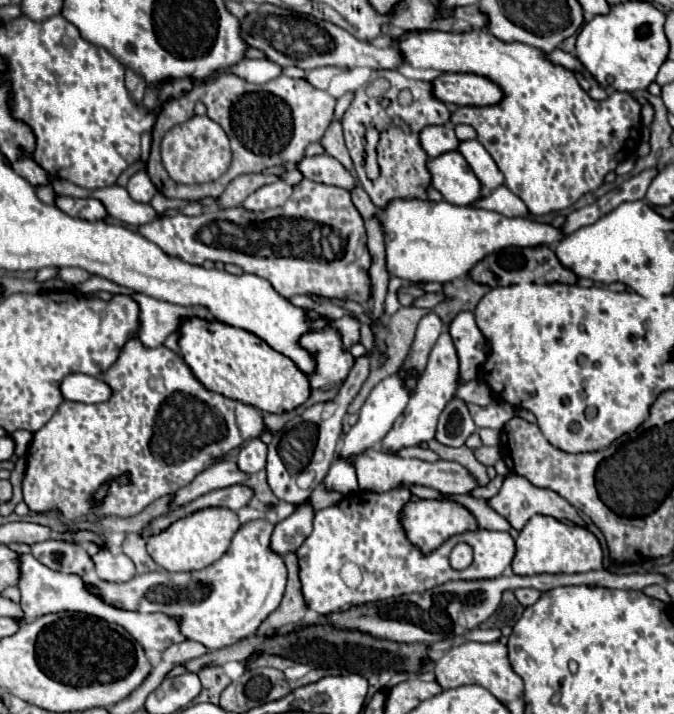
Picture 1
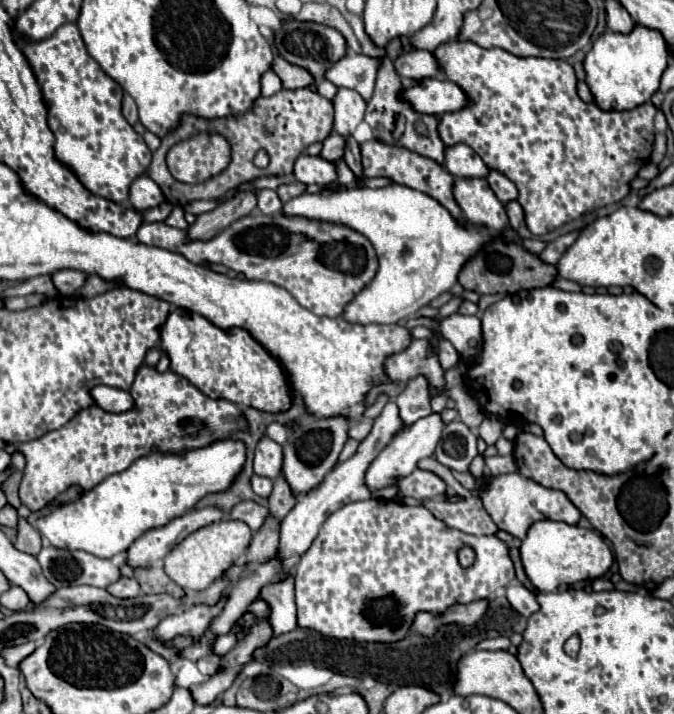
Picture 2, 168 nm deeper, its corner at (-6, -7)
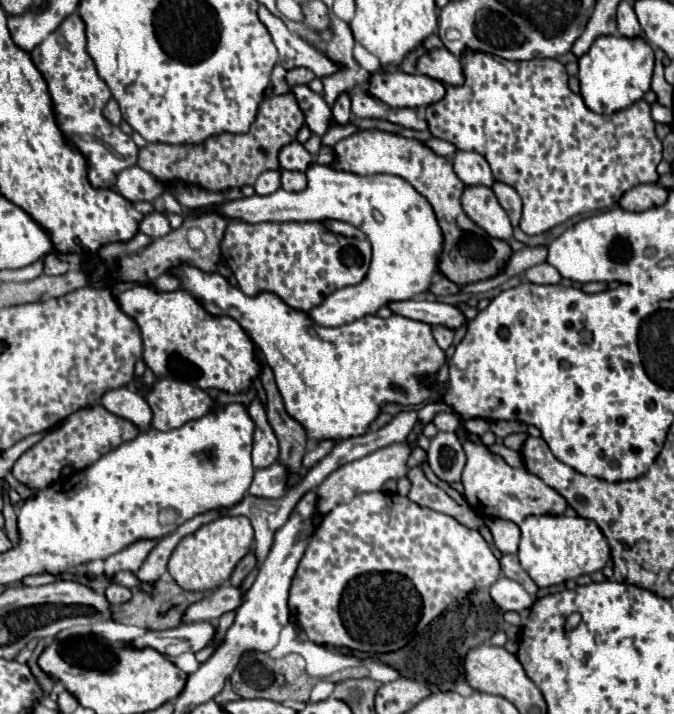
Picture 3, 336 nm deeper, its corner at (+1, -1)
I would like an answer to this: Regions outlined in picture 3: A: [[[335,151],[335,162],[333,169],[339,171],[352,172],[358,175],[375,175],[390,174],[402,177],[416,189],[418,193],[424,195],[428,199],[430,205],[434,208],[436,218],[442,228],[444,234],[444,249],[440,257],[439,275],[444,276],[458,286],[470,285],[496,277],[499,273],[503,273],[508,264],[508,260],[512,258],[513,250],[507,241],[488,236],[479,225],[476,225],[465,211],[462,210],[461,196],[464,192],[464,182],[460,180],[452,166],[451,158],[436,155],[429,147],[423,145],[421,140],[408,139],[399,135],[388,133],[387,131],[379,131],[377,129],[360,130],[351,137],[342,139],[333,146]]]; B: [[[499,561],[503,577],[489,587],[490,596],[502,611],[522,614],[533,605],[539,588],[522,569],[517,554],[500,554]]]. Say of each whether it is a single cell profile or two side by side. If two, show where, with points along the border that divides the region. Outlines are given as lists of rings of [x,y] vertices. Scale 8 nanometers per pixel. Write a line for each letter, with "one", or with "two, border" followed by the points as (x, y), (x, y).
A: one
B: two, border (503, 576), (505, 575), (515, 580), (533, 599)

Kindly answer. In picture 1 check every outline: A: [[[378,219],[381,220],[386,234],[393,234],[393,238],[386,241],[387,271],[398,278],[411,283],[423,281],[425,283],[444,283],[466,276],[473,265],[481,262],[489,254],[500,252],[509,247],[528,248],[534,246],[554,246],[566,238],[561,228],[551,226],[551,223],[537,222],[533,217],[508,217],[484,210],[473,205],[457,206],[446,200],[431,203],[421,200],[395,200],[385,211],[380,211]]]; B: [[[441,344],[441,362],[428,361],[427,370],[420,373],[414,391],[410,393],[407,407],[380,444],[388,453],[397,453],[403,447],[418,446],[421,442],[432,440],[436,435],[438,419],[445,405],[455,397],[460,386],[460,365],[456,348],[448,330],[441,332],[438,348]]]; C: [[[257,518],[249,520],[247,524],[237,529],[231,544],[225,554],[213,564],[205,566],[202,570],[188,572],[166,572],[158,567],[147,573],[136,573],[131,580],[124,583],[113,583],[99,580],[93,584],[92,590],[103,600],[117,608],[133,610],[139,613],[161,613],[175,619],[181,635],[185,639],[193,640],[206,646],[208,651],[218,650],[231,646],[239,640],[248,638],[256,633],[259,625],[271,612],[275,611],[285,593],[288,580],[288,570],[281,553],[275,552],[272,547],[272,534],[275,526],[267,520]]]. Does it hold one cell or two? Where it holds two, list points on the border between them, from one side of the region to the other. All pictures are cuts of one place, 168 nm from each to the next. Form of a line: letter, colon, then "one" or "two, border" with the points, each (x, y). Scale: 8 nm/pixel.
A: one
B: one
C: one

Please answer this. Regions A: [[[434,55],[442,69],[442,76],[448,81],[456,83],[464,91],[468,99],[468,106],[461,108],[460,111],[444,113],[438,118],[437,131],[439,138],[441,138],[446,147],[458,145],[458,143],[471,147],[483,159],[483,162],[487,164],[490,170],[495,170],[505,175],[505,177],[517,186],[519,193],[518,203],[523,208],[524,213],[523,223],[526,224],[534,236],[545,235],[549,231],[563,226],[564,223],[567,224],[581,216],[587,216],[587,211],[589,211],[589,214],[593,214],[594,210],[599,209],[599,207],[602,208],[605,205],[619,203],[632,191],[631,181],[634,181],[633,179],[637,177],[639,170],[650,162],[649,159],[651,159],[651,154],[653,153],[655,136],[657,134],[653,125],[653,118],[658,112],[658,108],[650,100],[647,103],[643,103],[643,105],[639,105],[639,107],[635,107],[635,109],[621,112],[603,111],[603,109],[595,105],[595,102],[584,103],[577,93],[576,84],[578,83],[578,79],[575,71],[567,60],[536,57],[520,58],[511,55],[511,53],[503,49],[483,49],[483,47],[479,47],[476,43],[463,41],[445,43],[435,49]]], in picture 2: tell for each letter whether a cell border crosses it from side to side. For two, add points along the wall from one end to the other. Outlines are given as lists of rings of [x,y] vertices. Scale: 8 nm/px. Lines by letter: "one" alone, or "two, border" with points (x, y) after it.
A: one

